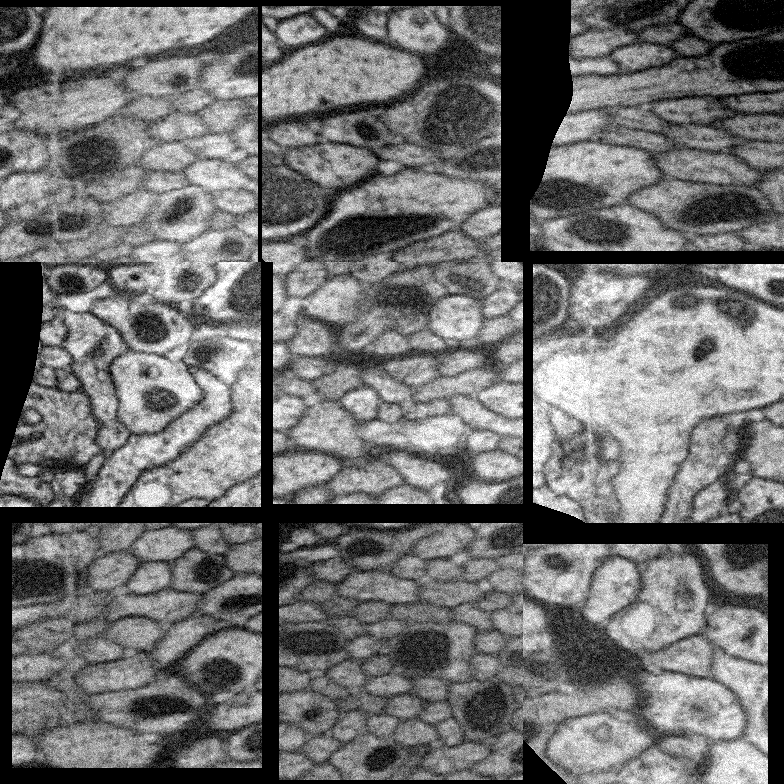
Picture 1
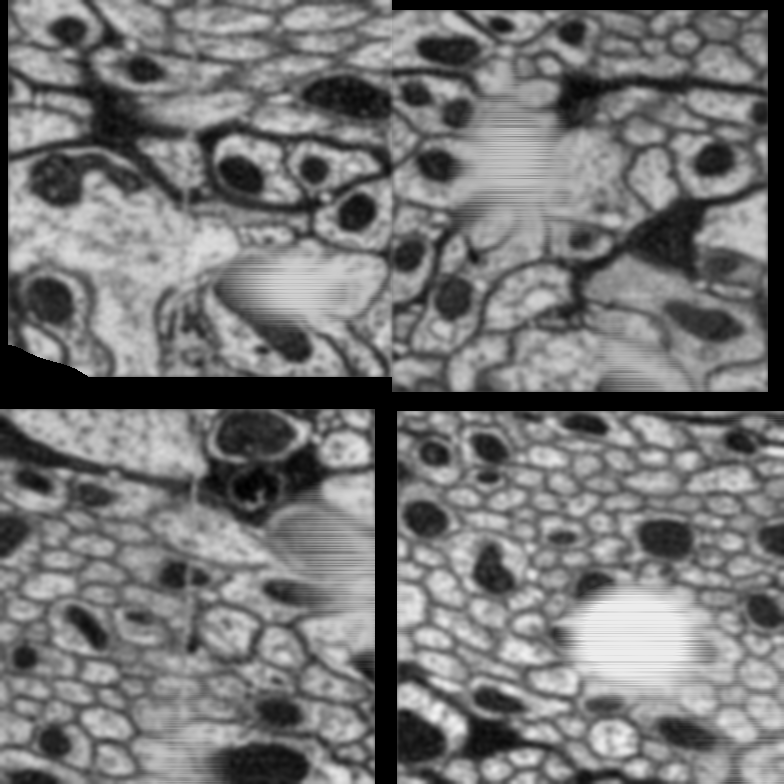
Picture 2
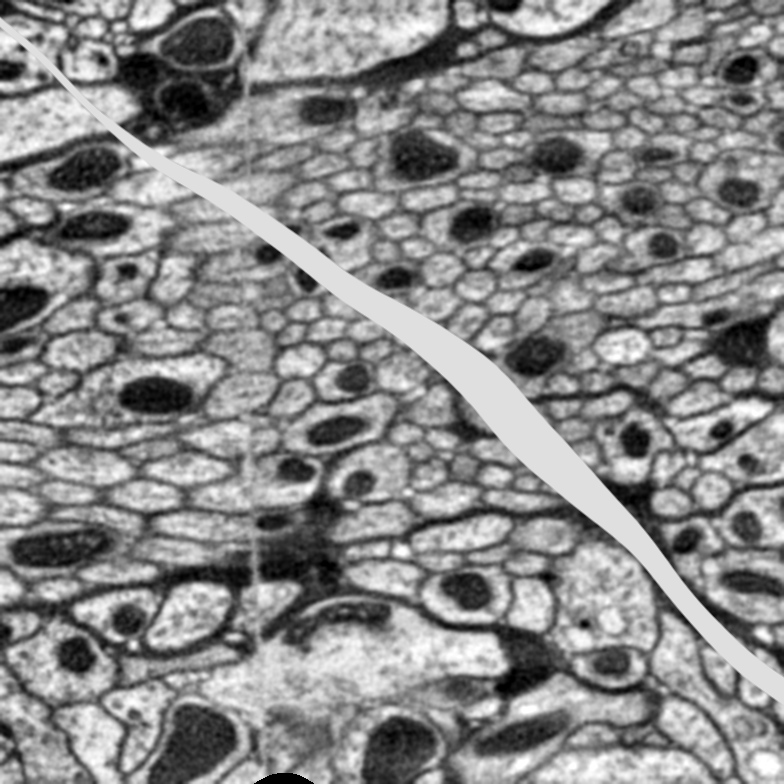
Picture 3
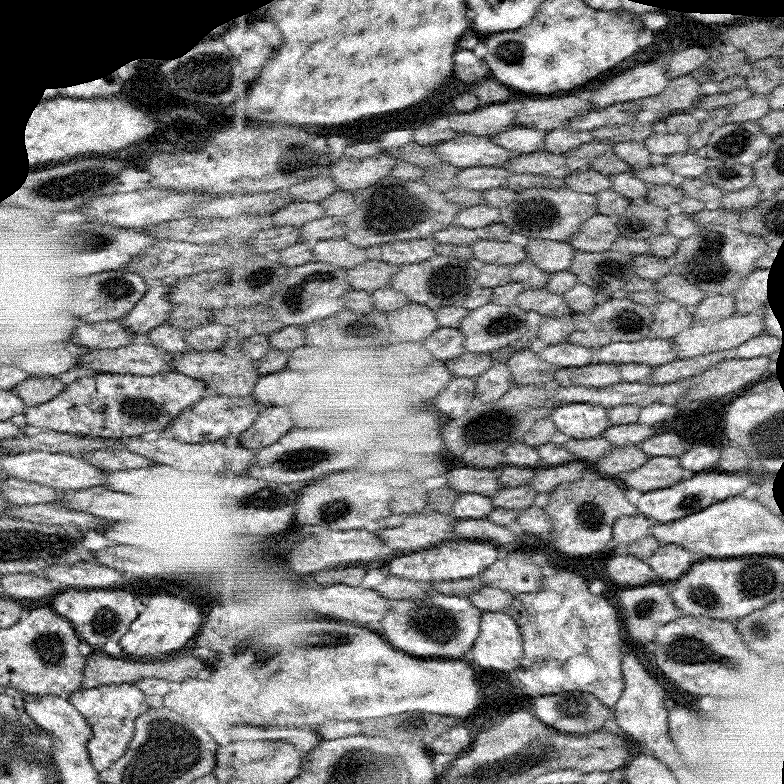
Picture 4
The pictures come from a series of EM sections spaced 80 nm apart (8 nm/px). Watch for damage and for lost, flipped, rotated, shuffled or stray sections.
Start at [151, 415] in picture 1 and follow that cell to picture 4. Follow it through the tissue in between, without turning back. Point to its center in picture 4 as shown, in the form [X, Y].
[79, 782]

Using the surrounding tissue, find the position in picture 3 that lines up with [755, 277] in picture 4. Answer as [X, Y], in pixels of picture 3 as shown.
[775, 195]

